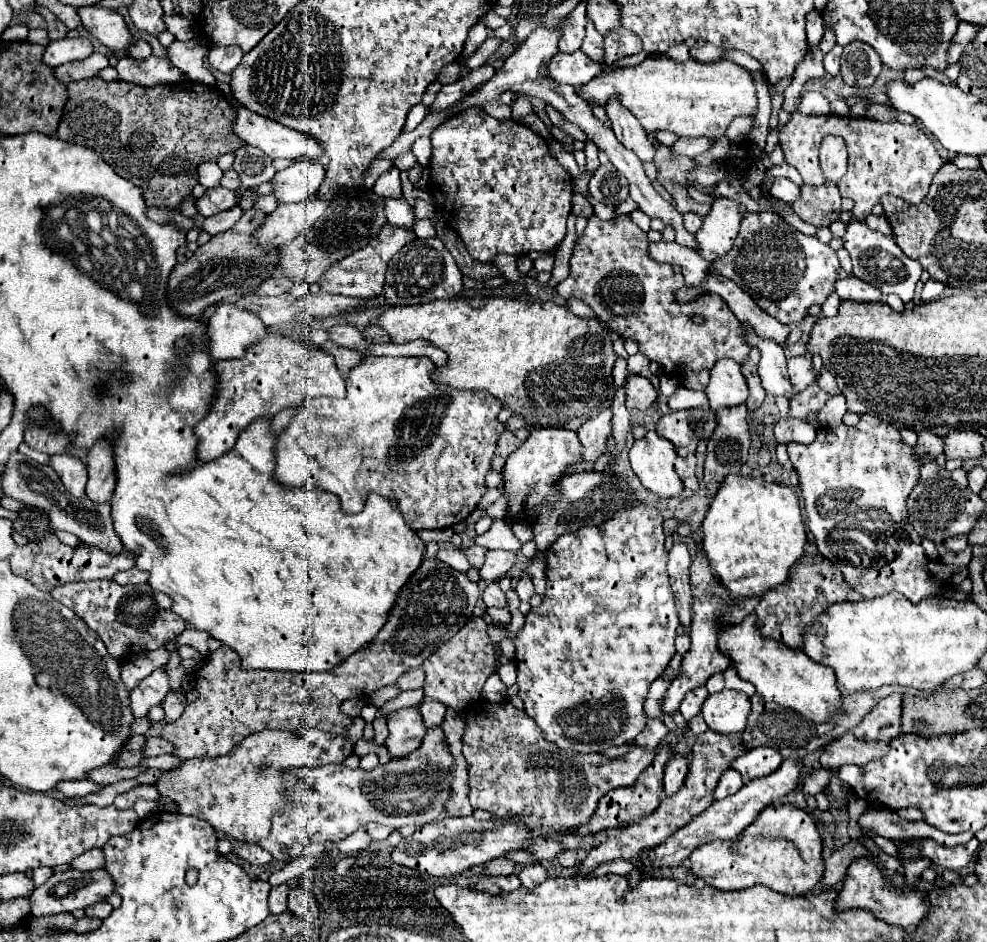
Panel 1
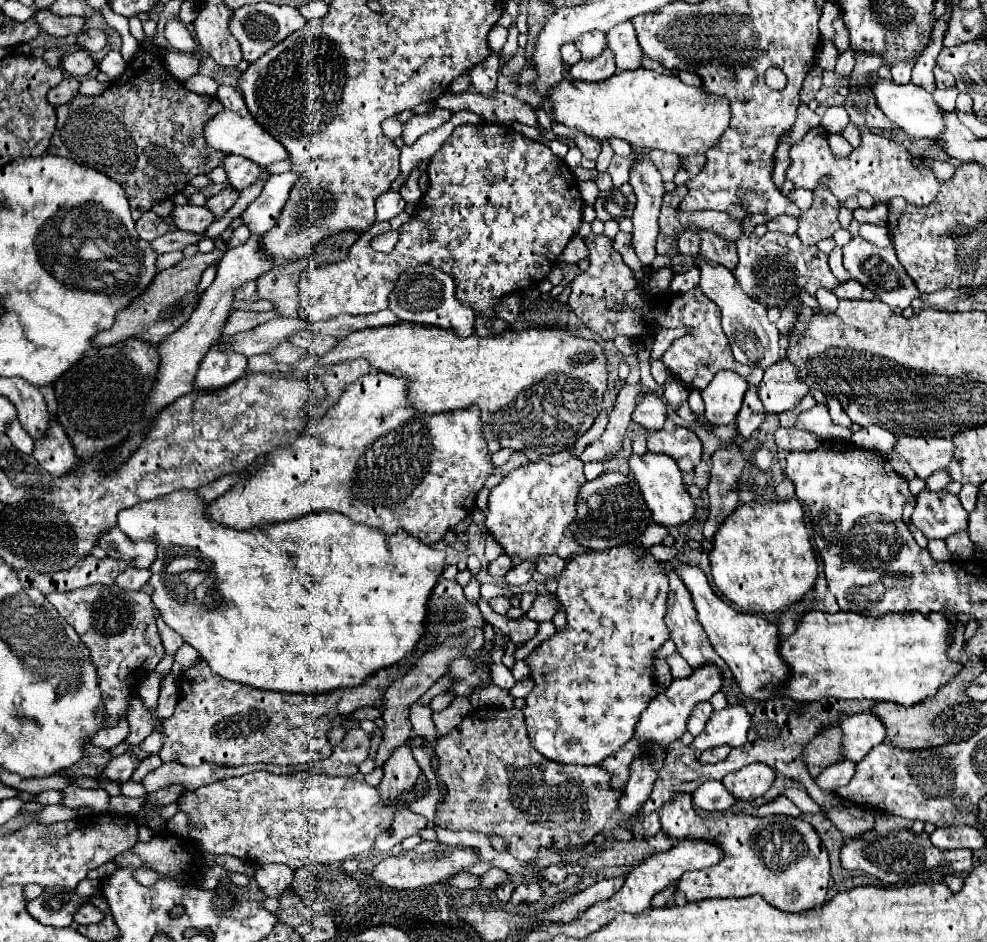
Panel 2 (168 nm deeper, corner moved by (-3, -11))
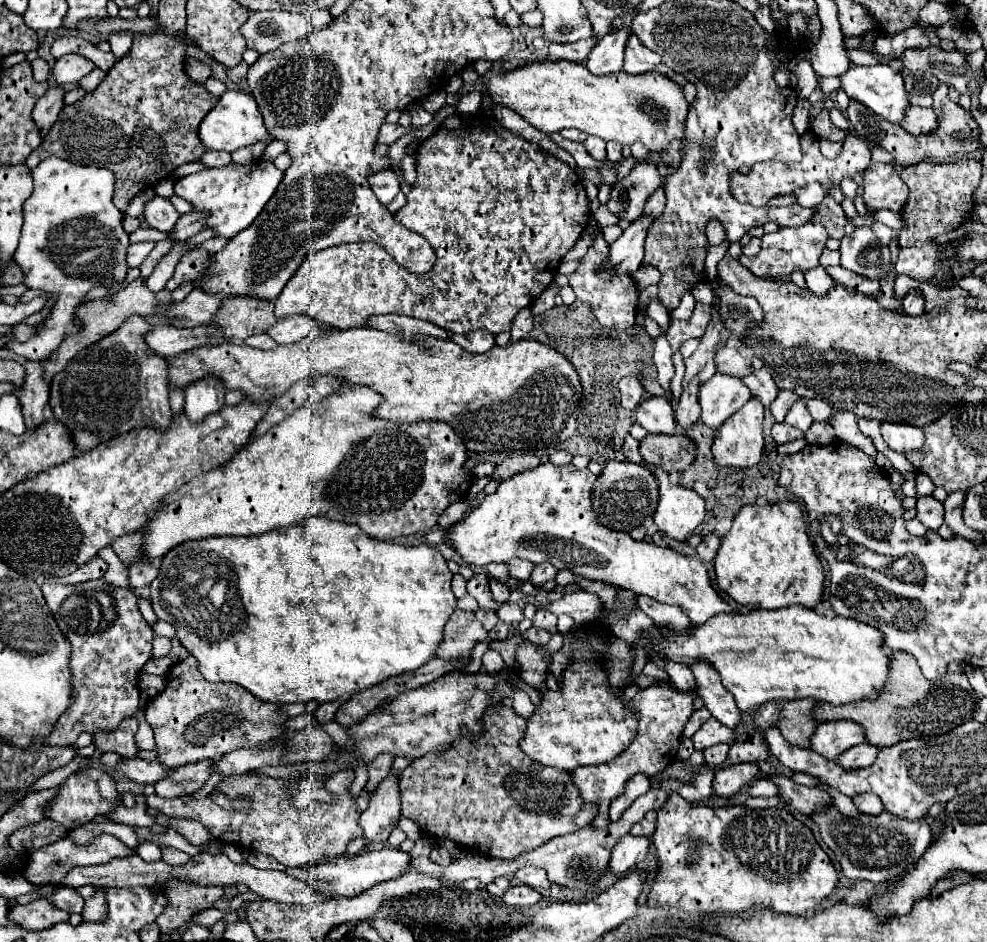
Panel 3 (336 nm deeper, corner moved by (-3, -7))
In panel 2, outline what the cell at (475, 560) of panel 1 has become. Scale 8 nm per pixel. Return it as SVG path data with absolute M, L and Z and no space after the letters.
M503 554L503 556L499 556L497 560L493 560L493 562L489 564L487 570L489 570L491 576L495 576L495 578L503 578L503 576L513 568L513 566L515 566L515 564L511 562L511 558Z

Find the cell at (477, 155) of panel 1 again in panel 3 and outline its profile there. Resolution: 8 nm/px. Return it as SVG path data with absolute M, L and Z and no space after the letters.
M453 116L453 118L447 118L447 122L443 122L439 126L439 130L431 138L421 142L421 146L417 148L417 180L413 184L413 190L407 194L407 206L403 206L393 218L397 218L397 222L401 222L405 228L421 234L425 240L431 242L433 252L437 254L437 262L435 262L433 270L429 270L429 274L413 274L411 270L405 270L403 266L397 266L397 262L393 262L393 258L389 258L387 250L381 250L381 246L377 246L375 242L371 242L371 244L369 242L359 242L359 244L331 246L331 248L325 248L321 252L309 254L303 260L299 270L285 284L283 292L277 296L277 300L275 300L275 316L285 318L285 316L293 316L293 314L309 314L315 322L329 324L329 326L345 330L345 328L353 328L353 326L365 326L367 318L371 314L391 314L393 312L393 314L407 314L407 316L413 316L413 318L429 320L435 326L441 326L441 328L445 328L449 332L467 334L471 330L483 328L483 330L489 330L491 334L499 334L503 330L509 330L511 320L515 318L515 314L521 308L529 306L553 282L553 278L557 274L557 268L561 264L561 258L573 248L573 244L579 240L581 232L587 228L591 212L589 212L589 202L587 202L581 178L565 162L561 162L553 154L541 150L537 144L527 142L523 136L517 136L517 134L509 132L493 116L483 116L483 118L459 118L459 116Z

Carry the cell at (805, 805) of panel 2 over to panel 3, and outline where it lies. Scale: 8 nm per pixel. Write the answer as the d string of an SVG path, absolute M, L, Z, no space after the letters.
M769 778L757 780L755 786L751 784L751 788L751 796L779 796L779 786Z

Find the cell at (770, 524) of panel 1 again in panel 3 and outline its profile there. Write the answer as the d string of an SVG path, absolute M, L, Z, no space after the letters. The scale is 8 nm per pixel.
M783 500L767 506L755 506L755 504L743 506L735 516L731 530L723 536L713 566L719 588L727 592L741 606L773 610L773 608L801 604L807 608L815 608L815 604L823 596L823 580L825 580L823 566L807 536L801 504L795 500Z

